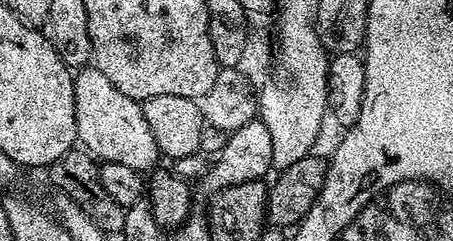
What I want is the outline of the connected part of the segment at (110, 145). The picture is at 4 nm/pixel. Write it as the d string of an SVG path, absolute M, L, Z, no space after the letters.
M86 66L76 73L73 89L77 138L84 151L98 161L120 162L122 166L131 166L131 170L142 174L158 167L157 143L138 101L127 98L123 90L115 90L110 80L95 66Z

